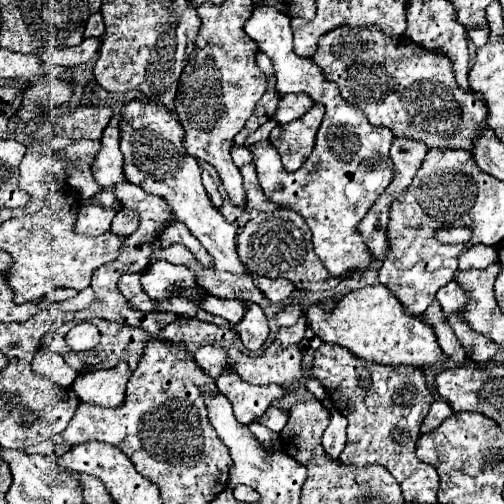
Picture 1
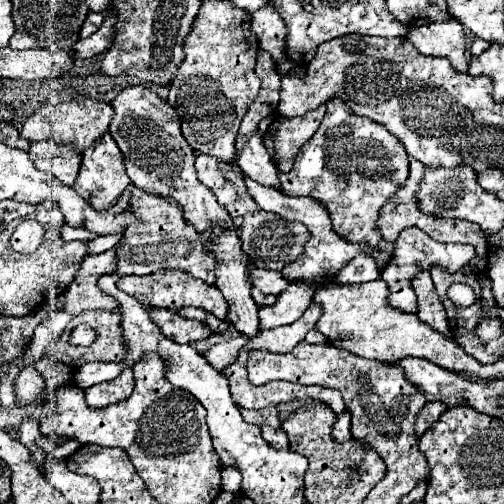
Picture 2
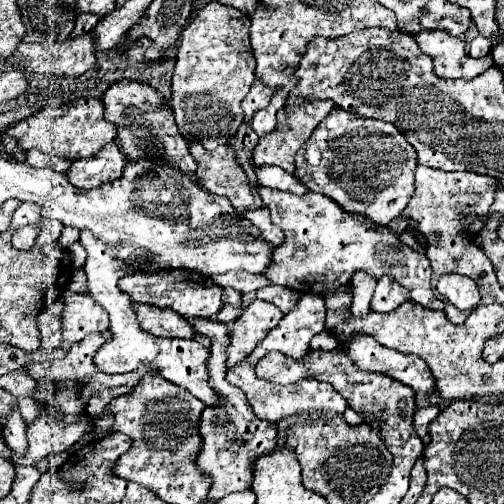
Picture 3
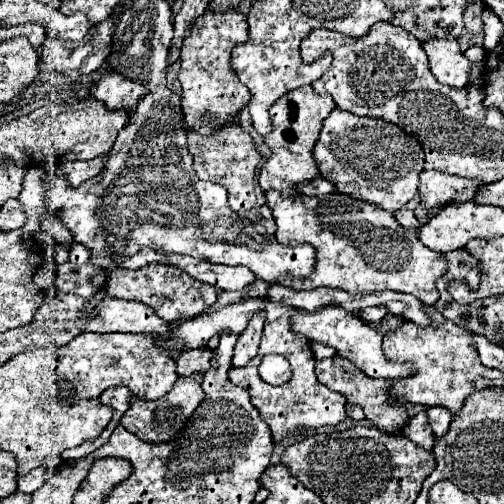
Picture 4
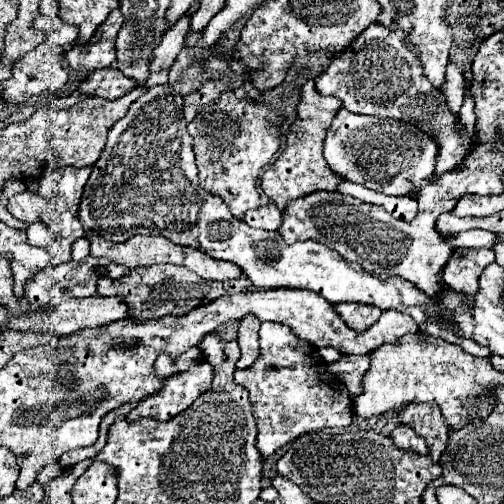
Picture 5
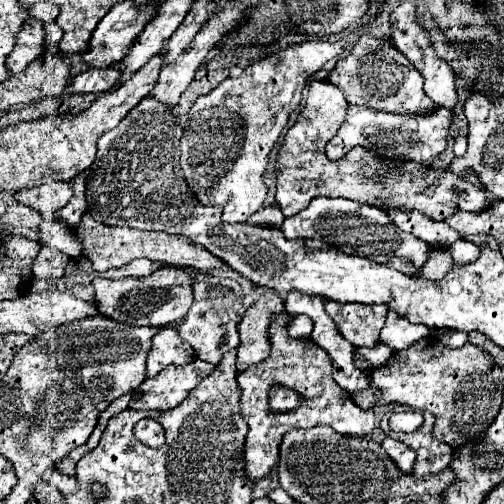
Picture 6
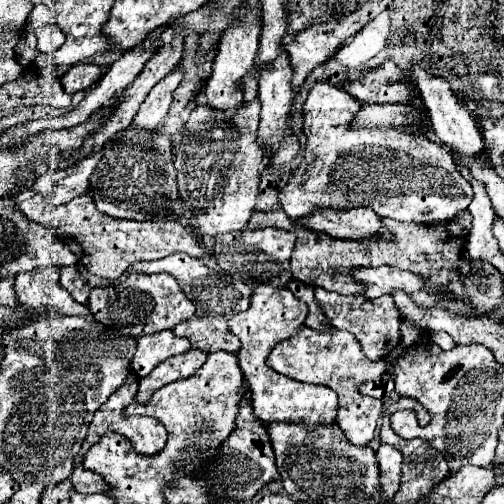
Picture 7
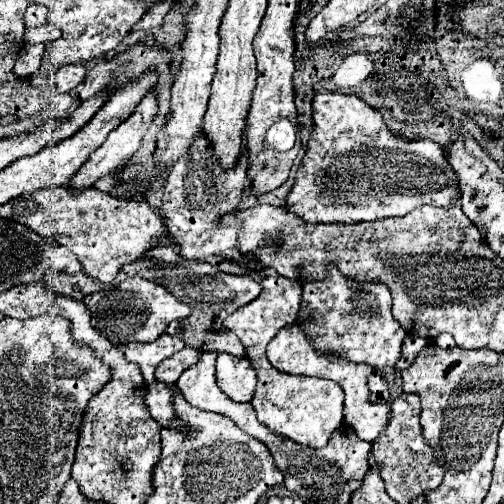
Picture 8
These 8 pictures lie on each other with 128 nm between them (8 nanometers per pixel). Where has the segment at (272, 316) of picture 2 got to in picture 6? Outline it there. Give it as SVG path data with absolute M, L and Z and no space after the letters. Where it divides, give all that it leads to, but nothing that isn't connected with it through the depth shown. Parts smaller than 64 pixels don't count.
M266 290L264 296L244 312L238 324L238 334L240 334L238 362L236 362L238 372L246 370L248 366L260 364L270 354L268 320L272 318L272 314L280 314L280 312L284 312L284 302L272 290Z

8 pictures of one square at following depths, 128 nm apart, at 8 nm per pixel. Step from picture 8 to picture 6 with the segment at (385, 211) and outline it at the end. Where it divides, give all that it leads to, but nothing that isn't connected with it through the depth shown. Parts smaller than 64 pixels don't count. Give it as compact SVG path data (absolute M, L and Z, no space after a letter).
M316 80L308 86L306 106L288 130L276 158L276 202L284 216L298 214L316 196L350 198L362 204L386 202L392 208L420 210L432 220L446 220L454 212L484 212L484 204L492 206L498 200L492 192L474 188L474 184L460 180L448 170L424 168L414 162L382 160L366 148L352 148L346 158L338 162L328 160L324 148L342 126L346 108L348 102L340 88Z

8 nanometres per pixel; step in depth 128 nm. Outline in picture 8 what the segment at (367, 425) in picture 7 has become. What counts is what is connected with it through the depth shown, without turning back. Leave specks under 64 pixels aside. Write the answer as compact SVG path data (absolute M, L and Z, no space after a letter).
M298 324L284 326L274 336L274 340L268 344L268 362L280 372L290 372L290 374L300 374L300 376L316 376L316 378L326 378L326 380L340 384L340 388L346 394L344 422L356 432L356 436L360 440L374 442L376 436L386 428L386 424L390 420L390 408L386 404L370 402L370 392L366 386L366 380L374 372L374 368L368 364L348 362L344 356L324 356L322 352L316 352L316 348L312 348L310 336Z

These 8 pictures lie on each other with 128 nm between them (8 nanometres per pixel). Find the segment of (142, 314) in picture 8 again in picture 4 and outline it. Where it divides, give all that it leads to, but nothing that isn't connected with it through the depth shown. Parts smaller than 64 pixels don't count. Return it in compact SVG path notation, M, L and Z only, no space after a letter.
M160 262L146 264L144 268L136 270L114 268L110 272L106 290L110 298L124 298L124 300L136 300L136 302L148 304L150 308L154 308L156 316L160 316L166 322L180 322L180 320L196 318L204 314L216 302L216 296L218 296L212 286L188 276L176 266L160 264Z

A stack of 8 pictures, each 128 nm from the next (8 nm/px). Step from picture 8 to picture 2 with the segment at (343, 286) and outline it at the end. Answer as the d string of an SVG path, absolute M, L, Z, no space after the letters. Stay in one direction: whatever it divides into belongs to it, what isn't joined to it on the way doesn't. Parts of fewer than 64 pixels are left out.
M406 228L404 232L400 232L394 250L392 250L392 258L388 260L386 268L382 270L382 280L388 284L390 288L390 296L388 296L388 304L394 308L400 308L404 312L418 312L418 302L416 302L416 292L412 288L412 280L416 278L416 274L420 270L430 270L432 266L442 266L446 272L456 272L462 266L468 264L468 260L474 256L474 248L472 246L446 246L446 244L438 244L434 242L428 234L424 234L418 228Z

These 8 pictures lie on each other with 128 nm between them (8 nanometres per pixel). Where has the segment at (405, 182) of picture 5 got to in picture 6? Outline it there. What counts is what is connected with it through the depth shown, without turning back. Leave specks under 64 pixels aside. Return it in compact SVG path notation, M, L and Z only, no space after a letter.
M348 106L346 122L338 130L338 134L328 142L326 156L330 160L340 160L354 146L364 146L368 150L374 150L378 158L404 160L404 162L412 160L428 168L446 150L452 116L454 112L448 108L438 108L432 116L416 116L416 114L388 114L388 112L368 110L360 106Z

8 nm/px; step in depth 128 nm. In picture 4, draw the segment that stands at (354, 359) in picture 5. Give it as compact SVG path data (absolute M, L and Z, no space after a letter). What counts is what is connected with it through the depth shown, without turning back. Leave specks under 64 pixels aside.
M332 356L332 358L326 358L326 360L316 360L316 376L330 390L334 390L338 394L344 394L344 398L350 404L360 404L364 408L366 420L370 420L378 430L382 430L386 434L402 434L404 426L408 424L406 406L388 396L390 394L391 379L368 378L350 360L340 358L340 356Z

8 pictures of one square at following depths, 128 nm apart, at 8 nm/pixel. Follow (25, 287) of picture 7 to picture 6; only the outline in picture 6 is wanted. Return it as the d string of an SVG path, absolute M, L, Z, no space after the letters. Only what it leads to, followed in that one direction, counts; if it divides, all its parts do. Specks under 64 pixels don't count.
M42 246L38 258L32 266L34 278L60 278L64 274L64 268L66 268L68 260L70 260L70 256L60 252L58 248Z

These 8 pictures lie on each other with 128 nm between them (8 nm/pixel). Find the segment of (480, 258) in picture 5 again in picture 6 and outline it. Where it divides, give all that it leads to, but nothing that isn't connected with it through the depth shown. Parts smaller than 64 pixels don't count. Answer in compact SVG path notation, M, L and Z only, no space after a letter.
M456 240L452 246L448 246L448 252L450 252L456 266L464 266L468 262L474 262L480 256L480 248L472 242L466 242L466 240Z

